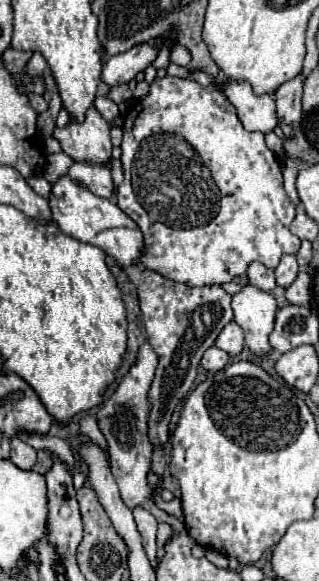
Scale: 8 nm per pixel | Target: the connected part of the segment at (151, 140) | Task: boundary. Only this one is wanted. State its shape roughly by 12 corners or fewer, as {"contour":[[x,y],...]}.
{"contour":[[163,77],[123,121],[117,205],[191,287],[299,251],[263,133]]}

